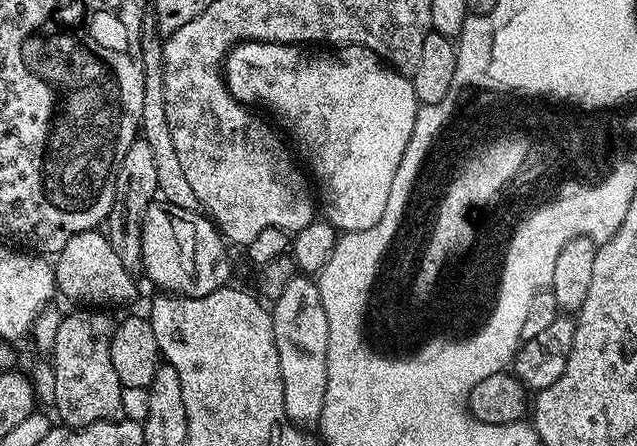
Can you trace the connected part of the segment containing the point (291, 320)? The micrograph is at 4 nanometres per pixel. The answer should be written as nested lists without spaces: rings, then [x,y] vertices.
[[[296,274],[286,290],[270,308],[278,366],[282,376],[282,402],[288,419],[297,426],[312,426],[319,421],[326,396],[326,350],[328,327],[322,310],[320,285],[315,279]]]

